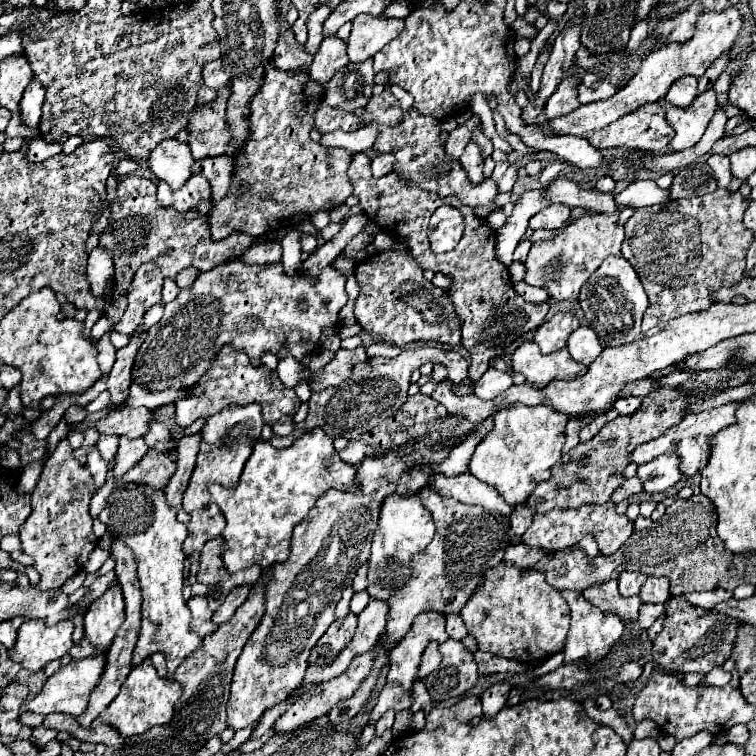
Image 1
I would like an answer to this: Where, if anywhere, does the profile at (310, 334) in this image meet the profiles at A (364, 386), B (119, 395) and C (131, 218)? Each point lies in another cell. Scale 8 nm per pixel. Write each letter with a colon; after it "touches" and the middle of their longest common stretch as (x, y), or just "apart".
A: apart
B: touches (134, 357)
C: touches (216, 265)

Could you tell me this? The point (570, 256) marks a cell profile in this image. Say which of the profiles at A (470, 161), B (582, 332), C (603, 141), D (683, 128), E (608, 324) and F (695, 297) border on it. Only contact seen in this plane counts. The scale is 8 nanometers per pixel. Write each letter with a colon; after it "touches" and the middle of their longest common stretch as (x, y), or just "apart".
A: apart
B: apart
C: apart
D: apart
E: touches (596, 269)
F: touches (622, 240)

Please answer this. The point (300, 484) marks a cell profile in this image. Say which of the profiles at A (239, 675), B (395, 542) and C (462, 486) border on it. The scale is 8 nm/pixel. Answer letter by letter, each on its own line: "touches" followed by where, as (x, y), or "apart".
A: touches (310, 510)
B: apart
C: apart

